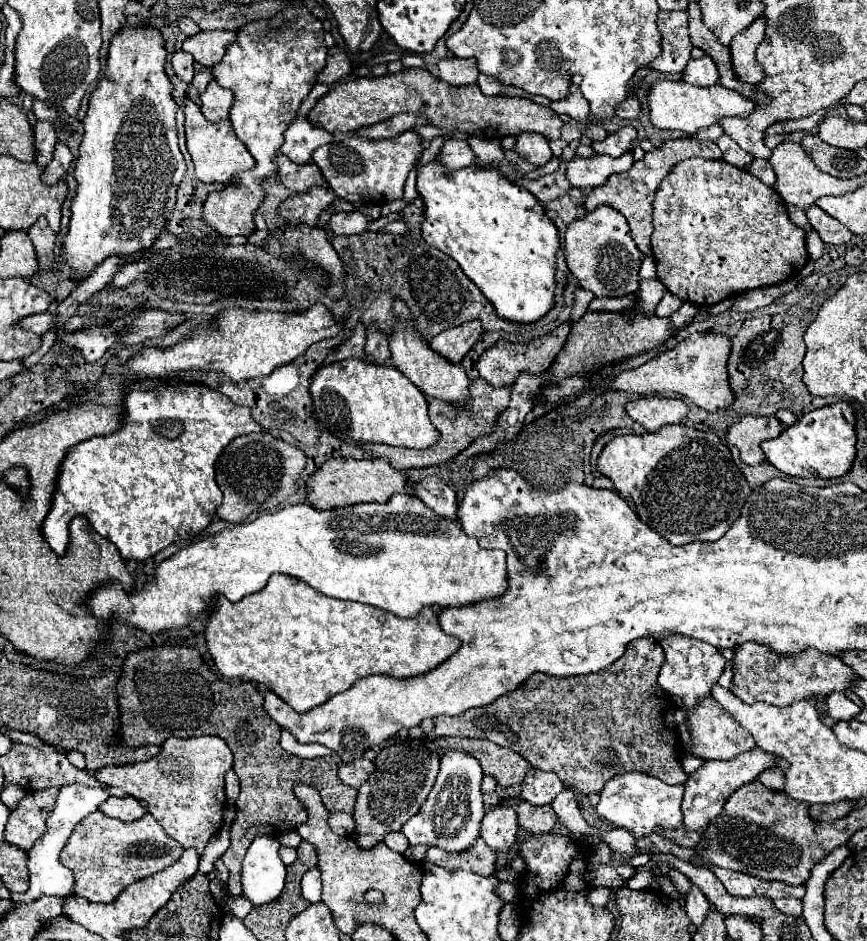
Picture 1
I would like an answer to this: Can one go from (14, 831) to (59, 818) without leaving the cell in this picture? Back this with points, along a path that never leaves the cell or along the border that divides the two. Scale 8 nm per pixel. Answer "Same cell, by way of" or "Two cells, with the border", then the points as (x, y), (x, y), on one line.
Two cells, with the border (26, 851), (29, 851), (36, 844), (36, 841), (41, 839), (41, 836), (44, 836), (46, 821), (55, 807), (59, 787)

